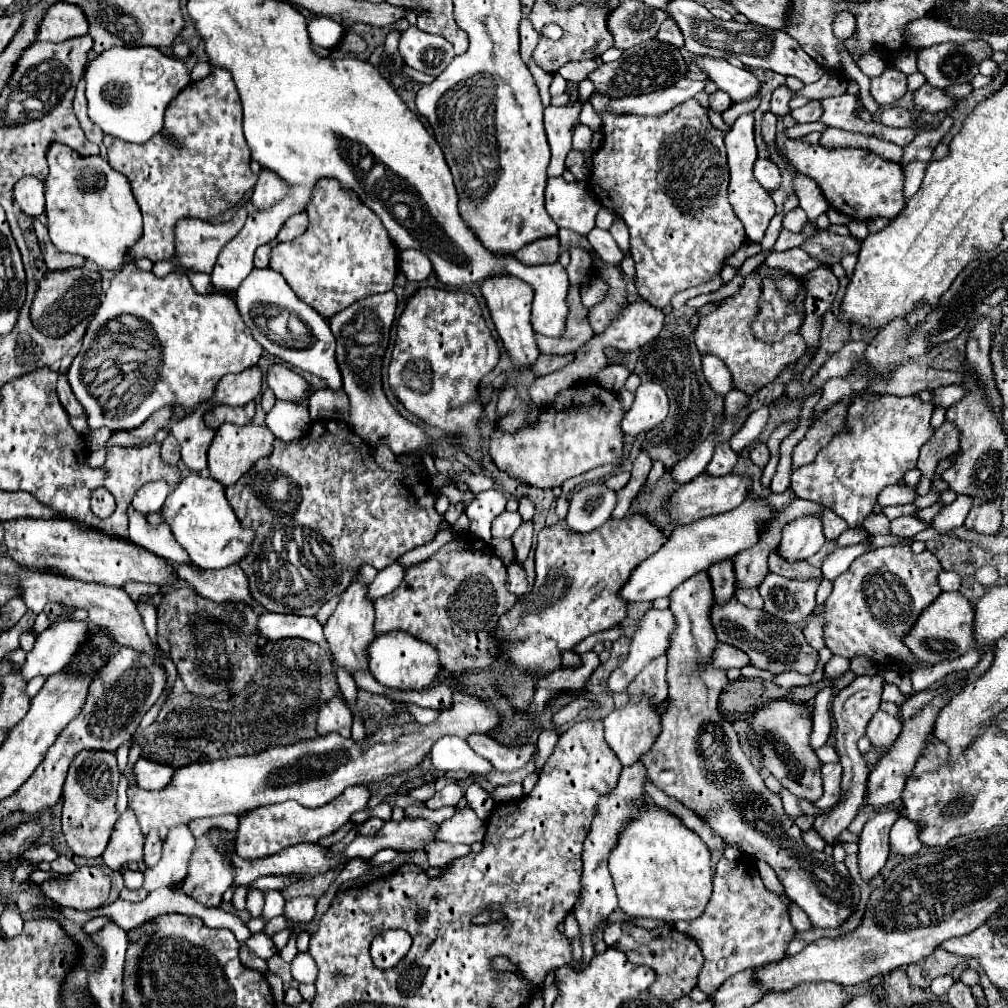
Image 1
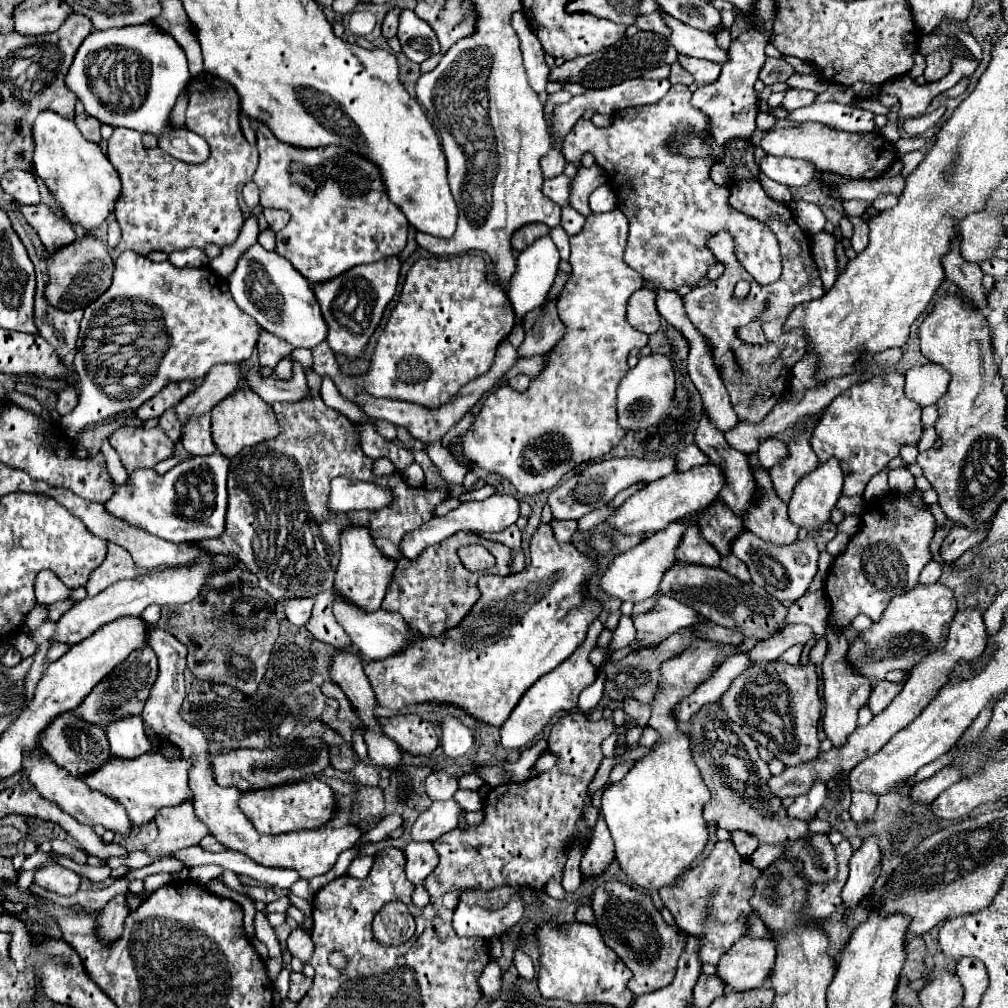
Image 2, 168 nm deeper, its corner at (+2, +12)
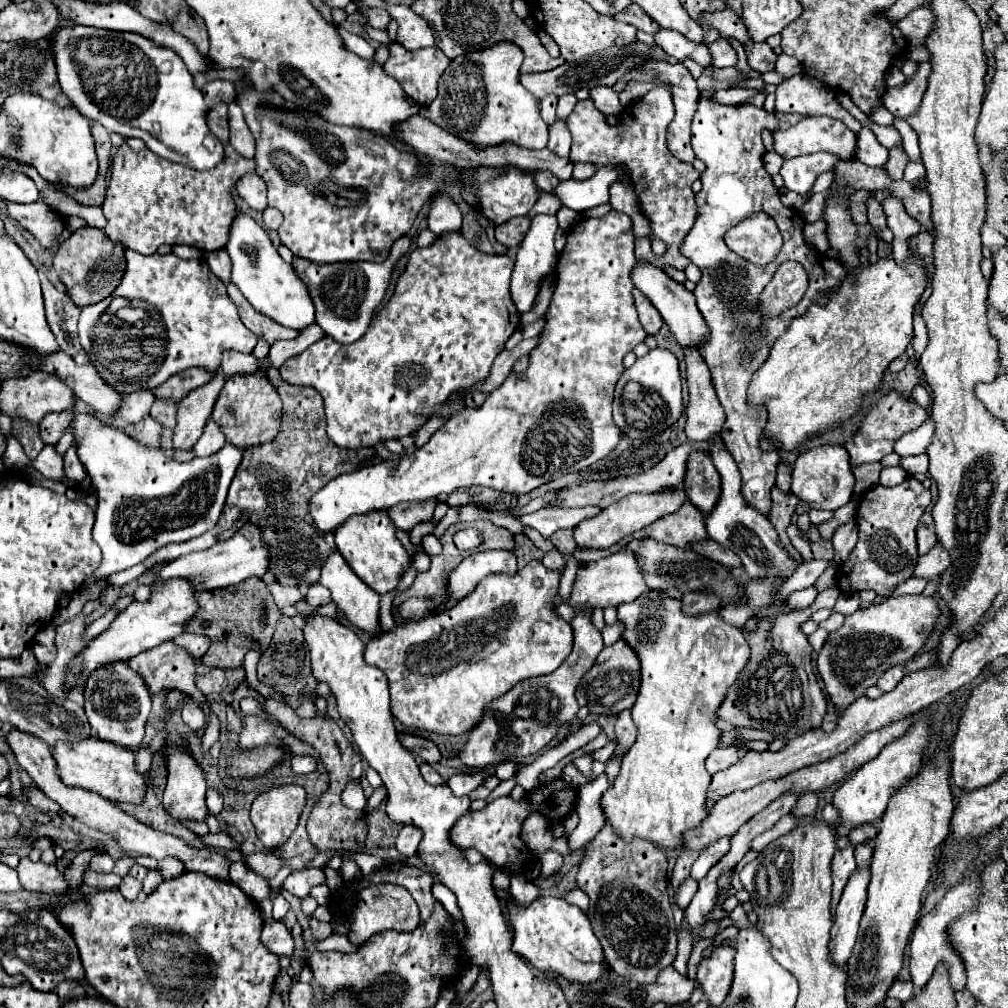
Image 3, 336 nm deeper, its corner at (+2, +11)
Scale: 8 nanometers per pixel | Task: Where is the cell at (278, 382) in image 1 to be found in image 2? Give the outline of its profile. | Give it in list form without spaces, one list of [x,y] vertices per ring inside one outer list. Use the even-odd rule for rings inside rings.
[[[260,330],[260,338],[258,338],[258,358],[260,358],[260,366],[262,368],[270,368],[274,370],[276,364],[284,358],[290,358],[292,354],[292,346],[276,336],[272,336],[266,330]]]

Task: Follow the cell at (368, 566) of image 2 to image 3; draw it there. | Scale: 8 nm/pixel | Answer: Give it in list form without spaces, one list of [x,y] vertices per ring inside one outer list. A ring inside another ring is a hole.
[[[372,511],[368,515],[354,515],[352,519],[342,523],[334,531],[334,537],[336,537],[338,551],[342,553],[346,563],[352,567],[352,571],[368,587],[372,587],[380,595],[392,591],[398,585],[398,581],[404,575],[404,571],[408,569],[410,555],[406,553],[404,545],[398,541],[396,527],[390,521],[386,511]]]

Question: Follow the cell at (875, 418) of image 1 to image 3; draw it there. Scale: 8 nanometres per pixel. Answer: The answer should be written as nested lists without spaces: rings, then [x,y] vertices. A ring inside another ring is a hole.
[[[896,391],[894,393],[888,393],[884,395],[872,409],[870,413],[864,417],[862,425],[860,425],[860,431],[854,435],[852,441],[848,441],[844,447],[848,449],[850,453],[850,463],[852,465],[858,465],[858,463],[872,463],[872,461],[880,461],[884,455],[888,455],[894,447],[894,443],[908,431],[920,427],[922,423],[926,421],[926,411],[910,401],[910,399],[904,399],[902,395],[898,395]]]

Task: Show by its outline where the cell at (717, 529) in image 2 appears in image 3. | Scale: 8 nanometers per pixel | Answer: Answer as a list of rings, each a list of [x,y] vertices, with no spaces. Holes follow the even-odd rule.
[[[692,451],[688,457],[682,489],[704,515],[708,515],[716,505],[720,495],[720,475],[706,451]]]

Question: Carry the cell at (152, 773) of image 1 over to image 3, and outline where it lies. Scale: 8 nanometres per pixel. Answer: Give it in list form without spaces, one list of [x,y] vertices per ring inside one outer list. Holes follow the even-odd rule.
[[[112,663],[112,667],[102,667],[100,671],[94,671],[92,677],[88,677],[88,683],[84,687],[84,711],[88,715],[92,731],[110,743],[116,743],[120,747],[138,747],[140,741],[144,739],[144,725],[150,713],[150,691],[144,687],[144,679],[128,667],[128,663]]]

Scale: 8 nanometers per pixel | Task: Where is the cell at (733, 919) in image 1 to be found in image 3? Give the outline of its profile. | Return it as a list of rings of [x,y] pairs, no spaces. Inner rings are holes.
[[[690,877],[690,879],[686,879],[686,881],[680,885],[680,889],[678,889],[678,893],[676,893],[676,903],[678,903],[678,907],[686,909],[688,903],[692,901],[694,893],[696,893],[696,881]]]

